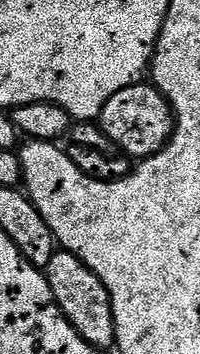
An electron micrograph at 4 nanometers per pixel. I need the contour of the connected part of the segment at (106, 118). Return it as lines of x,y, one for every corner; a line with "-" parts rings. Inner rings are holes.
139,83
124,87
124,91
116,91
116,95
104,103
100,124
104,135
112,139
115,150
131,159
145,159
154,157
169,143
174,133
174,111
166,96
153,84

